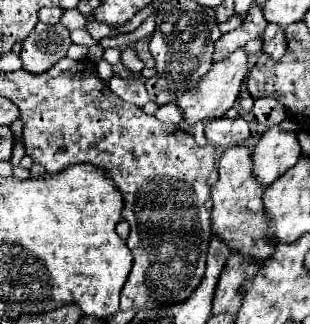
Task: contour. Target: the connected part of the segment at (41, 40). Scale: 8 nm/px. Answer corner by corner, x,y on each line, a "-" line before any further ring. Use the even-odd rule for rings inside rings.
38,22
32,34
24,40
22,52
18,54
22,60
22,70
30,74
42,74
52,68
58,60
62,60
70,48
70,32
62,24
42,24

